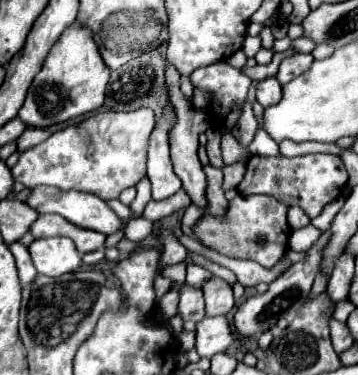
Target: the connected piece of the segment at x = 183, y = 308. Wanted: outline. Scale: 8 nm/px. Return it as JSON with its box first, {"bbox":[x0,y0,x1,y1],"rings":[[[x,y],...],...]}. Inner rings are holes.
{"bbox":[178,283,204,323],"rings":[[[184,283],[180,287],[180,303],[178,303],[178,313],[182,315],[184,321],[194,321],[198,323],[204,319],[204,297],[202,289]]]}

